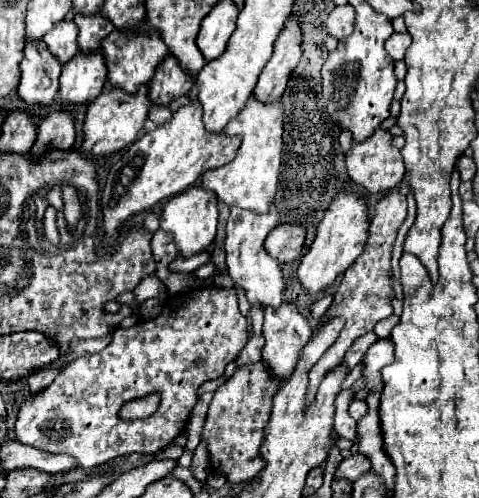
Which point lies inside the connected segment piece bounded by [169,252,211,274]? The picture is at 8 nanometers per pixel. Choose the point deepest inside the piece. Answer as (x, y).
(188, 265)

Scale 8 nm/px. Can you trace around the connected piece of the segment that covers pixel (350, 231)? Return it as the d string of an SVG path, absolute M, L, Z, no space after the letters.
M339 192L331 200L329 208L325 210L325 216L317 224L317 236L311 248L307 250L307 254L301 258L301 264L297 270L301 284L309 294L317 294L325 290L339 274L343 274L355 262L355 258L363 252L367 244L369 222L371 220L369 220L367 204L363 198L349 192Z

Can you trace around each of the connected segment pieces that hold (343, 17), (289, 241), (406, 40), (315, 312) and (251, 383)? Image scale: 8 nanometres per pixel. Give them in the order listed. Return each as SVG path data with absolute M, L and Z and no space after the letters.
M349 4L335 6L327 18L327 32L329 36L341 40L353 32L353 24L355 24L355 10Z
M279 224L265 240L267 252L281 264L293 262L301 256L305 244L305 228L299 224Z
M395 32L395 34L391 34L389 40L385 42L385 50L389 52L389 56L391 56L393 60L403 60L409 44L411 44L411 36L409 36L409 34L397 34L397 32Z
M326 295L323 298L316 301L311 306L311 315L315 321L319 321L321 317L325 314L328 308L331 306L334 297L331 295Z
M261 362L241 366L223 386L215 390L201 440L209 444L213 468L223 472L229 482L253 480L265 468L259 446L261 438L265 438L265 422L269 422L275 394L277 386L273 386L273 378L265 374L265 366L261 366Z

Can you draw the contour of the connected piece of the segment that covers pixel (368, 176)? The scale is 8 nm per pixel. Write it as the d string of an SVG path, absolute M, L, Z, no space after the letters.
M377 128L369 140L365 142L351 142L351 150L347 154L347 172L355 180L357 186L365 188L367 192L391 192L397 188L397 184L403 180L405 164L401 162L399 150L393 146L393 136L389 130Z

